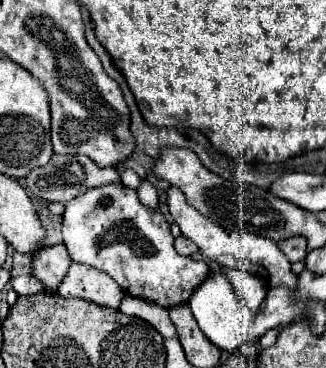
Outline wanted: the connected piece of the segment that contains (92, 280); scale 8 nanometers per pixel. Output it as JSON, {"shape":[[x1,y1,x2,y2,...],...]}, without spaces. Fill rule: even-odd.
{"shape":[[71,262,65,280,59,284,57,290,63,298,85,298,99,306,119,308,119,300,123,298,123,290,115,284,113,278,105,276,103,272,95,270,87,264]]}

